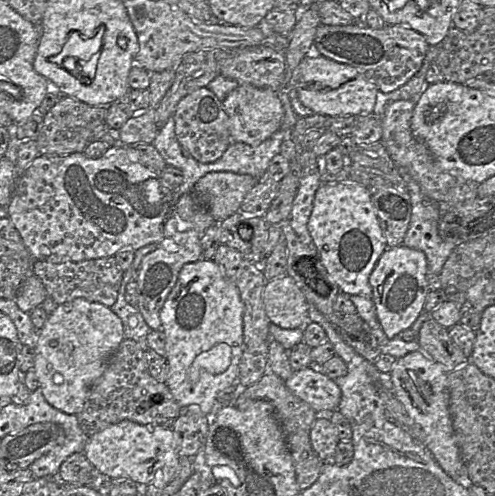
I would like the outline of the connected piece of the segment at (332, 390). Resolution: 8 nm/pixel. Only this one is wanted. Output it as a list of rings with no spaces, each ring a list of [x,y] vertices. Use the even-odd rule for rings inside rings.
[[[312,365],[294,371],[284,383],[294,395],[309,404],[319,415],[328,415],[338,408],[341,390],[319,367]]]

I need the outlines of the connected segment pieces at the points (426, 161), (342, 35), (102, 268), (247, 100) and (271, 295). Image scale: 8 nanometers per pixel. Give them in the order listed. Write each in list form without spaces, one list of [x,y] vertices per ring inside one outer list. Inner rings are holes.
[[[398,100],[386,108],[381,120],[382,137],[379,142],[384,145],[393,162],[399,168],[405,169],[419,184],[424,195],[438,203],[441,216],[442,213],[445,213],[455,205],[478,197],[478,184],[467,182],[460,177],[441,170],[427,146],[413,135],[411,118],[415,103],[411,100]]]
[[[362,20],[350,25],[321,23],[314,41],[317,54],[355,67],[383,93],[392,92],[409,81],[420,70],[429,49],[426,38],[408,26],[386,24],[383,28],[373,29]]]
[[[114,256],[64,263],[36,260],[32,273],[42,281],[48,297],[52,298],[58,305],[76,298],[83,298],[90,302],[101,303],[109,308],[117,301],[124,275],[124,271]]]
[[[248,84],[238,85],[222,101],[229,118],[229,132],[233,142],[257,146],[271,137],[281,127],[284,108],[276,91]]]
[[[289,275],[267,281],[262,300],[270,322],[280,328],[303,328],[309,322],[309,304]]]

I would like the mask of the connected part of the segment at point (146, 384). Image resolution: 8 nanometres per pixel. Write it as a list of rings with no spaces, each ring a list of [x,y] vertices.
[[[125,338],[110,357],[103,375],[97,380],[83,410],[76,416],[81,429],[90,437],[123,420],[144,425],[174,422],[182,410],[167,385],[158,382],[150,375],[144,351],[139,344]]]

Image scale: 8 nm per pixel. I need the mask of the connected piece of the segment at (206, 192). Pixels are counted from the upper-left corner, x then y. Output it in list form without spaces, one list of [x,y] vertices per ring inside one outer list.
[[[209,172],[195,183],[192,193],[206,206],[216,222],[222,222],[240,210],[245,196],[258,182],[257,178],[248,174]]]

